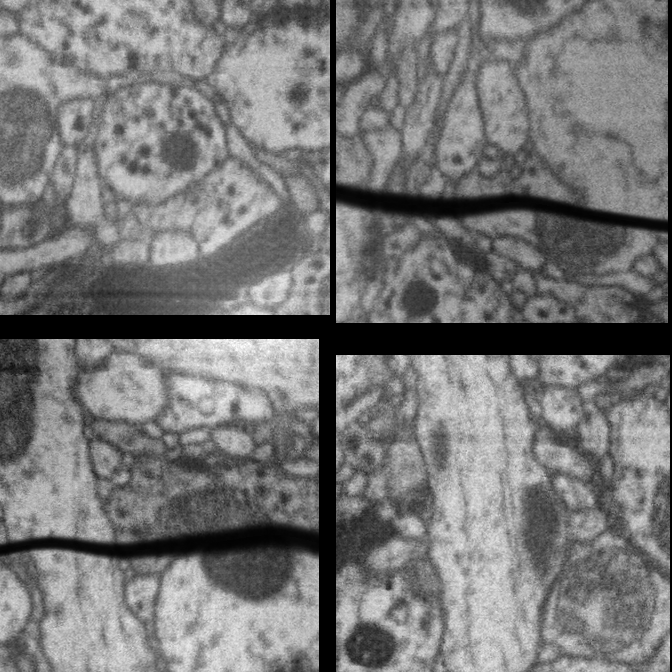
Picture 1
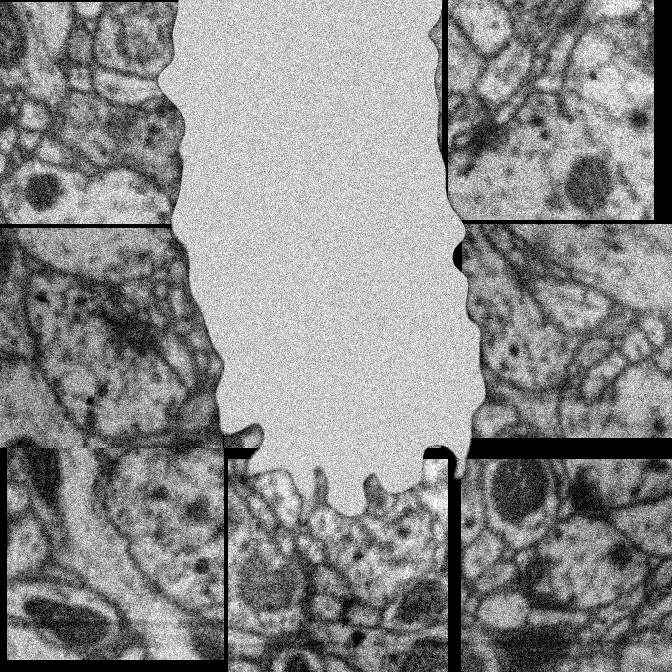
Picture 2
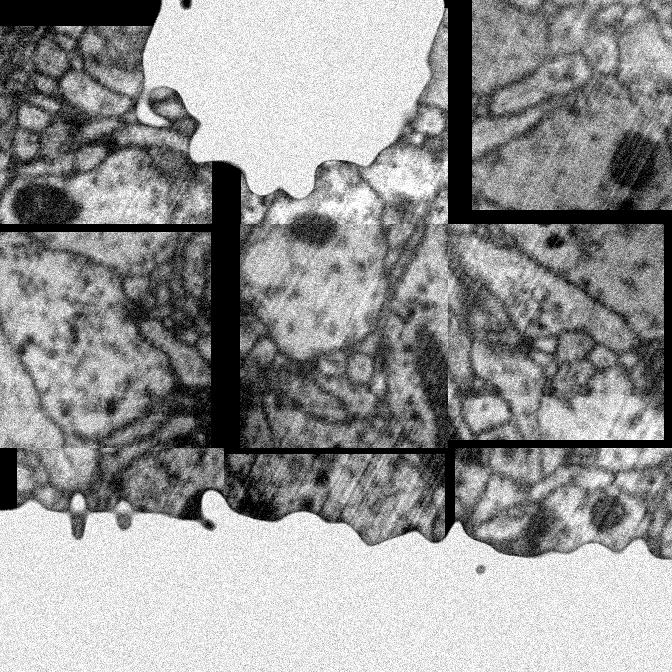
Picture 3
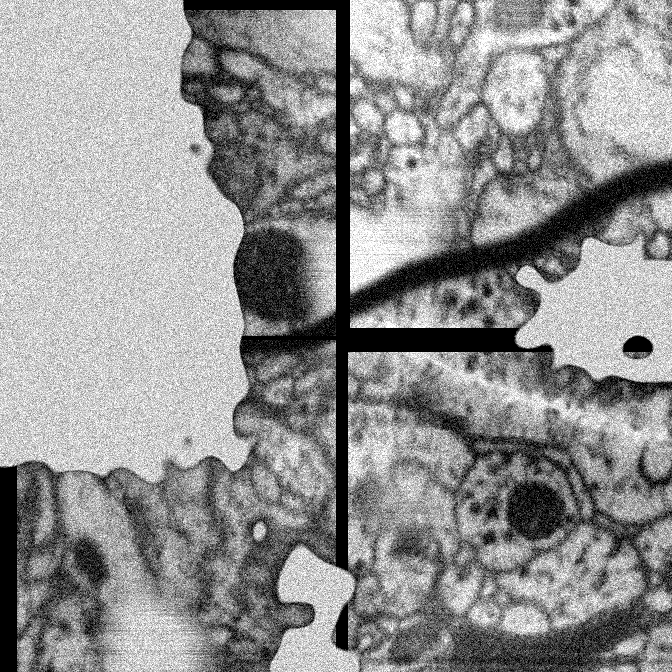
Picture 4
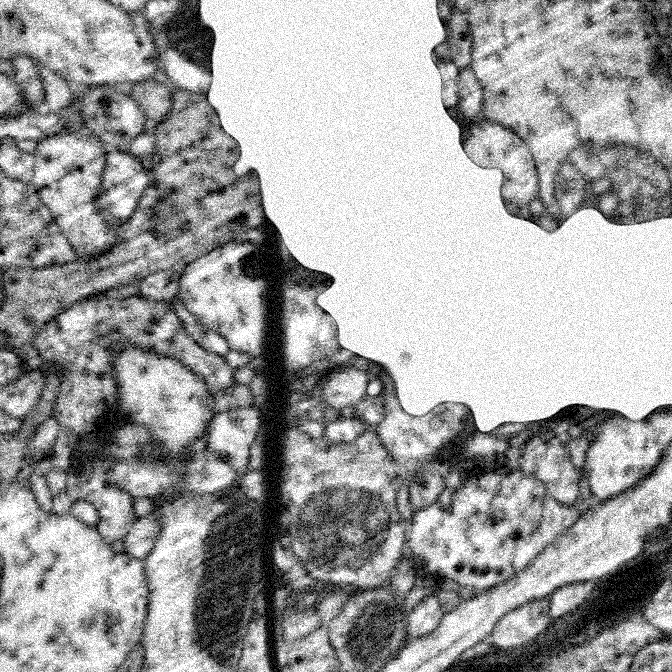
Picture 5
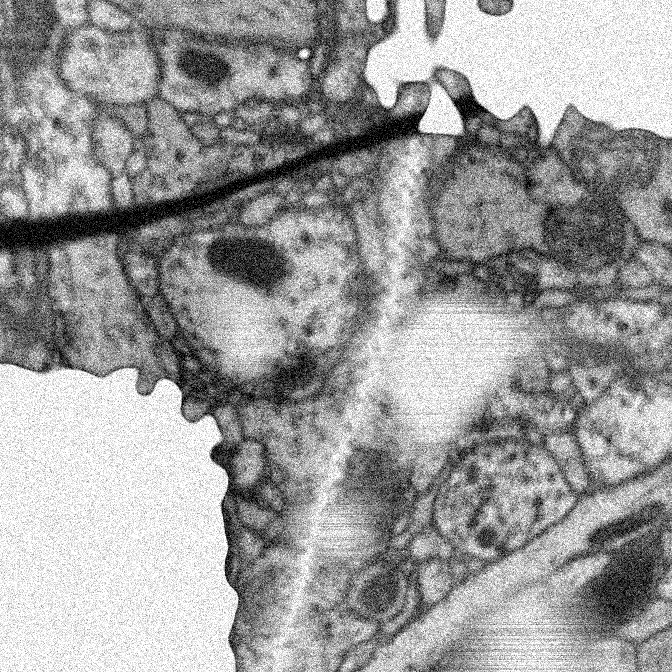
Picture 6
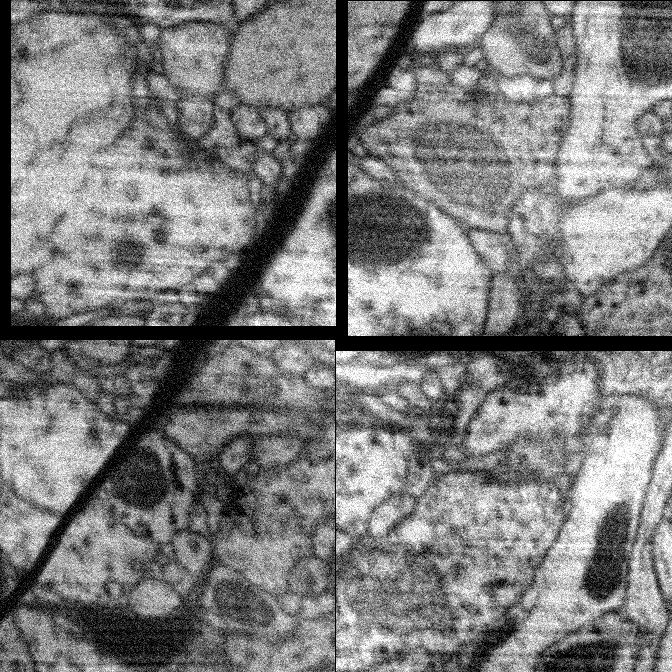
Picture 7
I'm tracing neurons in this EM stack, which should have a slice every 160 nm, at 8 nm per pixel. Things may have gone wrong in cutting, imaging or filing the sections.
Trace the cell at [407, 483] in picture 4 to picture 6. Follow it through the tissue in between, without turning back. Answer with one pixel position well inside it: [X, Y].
[430, 461]

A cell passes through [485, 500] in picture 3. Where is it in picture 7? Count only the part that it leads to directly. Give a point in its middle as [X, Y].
[193, 554]

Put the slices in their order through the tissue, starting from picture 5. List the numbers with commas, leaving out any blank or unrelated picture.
5, 6, 1, 4, 7, 2, 3

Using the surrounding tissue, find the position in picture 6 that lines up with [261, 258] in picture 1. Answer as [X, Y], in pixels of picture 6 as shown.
[605, 608]

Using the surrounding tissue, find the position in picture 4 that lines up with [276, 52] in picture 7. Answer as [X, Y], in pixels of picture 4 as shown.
[438, 51]

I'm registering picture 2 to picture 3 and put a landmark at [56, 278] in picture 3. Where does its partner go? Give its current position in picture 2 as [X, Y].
[68, 275]

